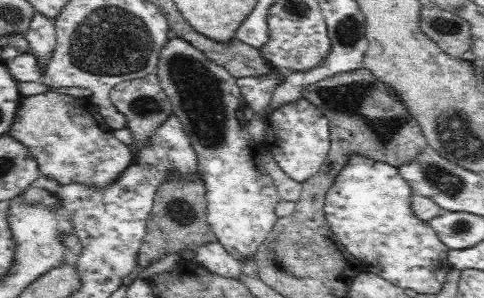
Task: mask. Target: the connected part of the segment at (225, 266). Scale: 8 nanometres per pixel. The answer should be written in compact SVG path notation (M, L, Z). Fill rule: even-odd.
M218 241L207 242L203 246L199 246L196 251L196 261L211 273L220 273L236 280L241 275L240 261L231 256Z

